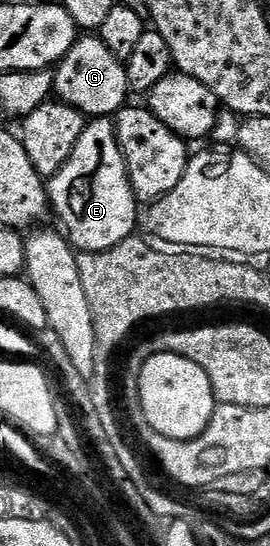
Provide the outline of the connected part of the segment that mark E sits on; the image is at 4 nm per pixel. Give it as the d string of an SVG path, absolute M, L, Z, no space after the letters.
M93 117L86 122L83 137L75 141L67 165L48 180L47 190L52 214L61 218L60 226L78 252L111 249L139 227L139 200L133 193L112 118Z

